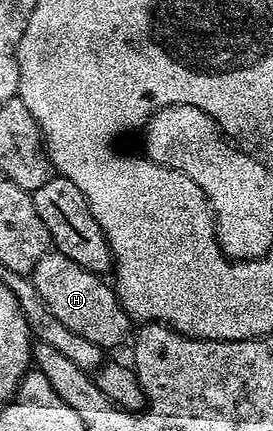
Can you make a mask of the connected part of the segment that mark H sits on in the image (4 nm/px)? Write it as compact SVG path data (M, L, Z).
M48 251L37 259L33 271L29 274L33 287L37 287L37 295L41 295L41 303L69 331L89 339L89 343L97 343L104 351L111 351L114 345L119 345L127 337L127 328L133 325L122 303L115 295L110 284L103 282L98 273L90 273L85 267L73 263L65 255Z

